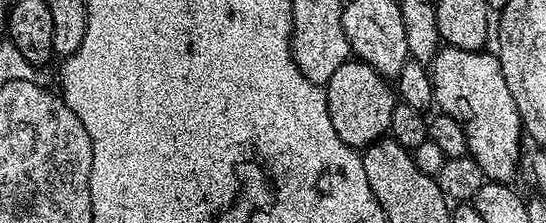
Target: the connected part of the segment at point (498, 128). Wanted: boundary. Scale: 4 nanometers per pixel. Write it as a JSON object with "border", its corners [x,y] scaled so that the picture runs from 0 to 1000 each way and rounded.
{"border":[[[810,202],[802,224],[789,283],[789,327],[793,336],[793,448],[804,480],[806,507],[824,511],[830,529],[837,529],[852,556],[852,587],[859,614],[859,686],[863,704],[874,722],[877,753],[885,753],[890,803],[899,816],[938,821],[940,794],[947,780],[947,740],[958,726],[958,682],[954,700],[954,619],[958,623],[958,570],[954,525],[951,520],[951,484],[943,466],[943,430],[936,430],[936,395],[929,395],[929,359],[921,359],[921,323],[918,318],[918,274],[912,269],[908,238],[896,233],[888,242],[886,220],[850,224],[848,215],[833,215],[832,206]]]}

